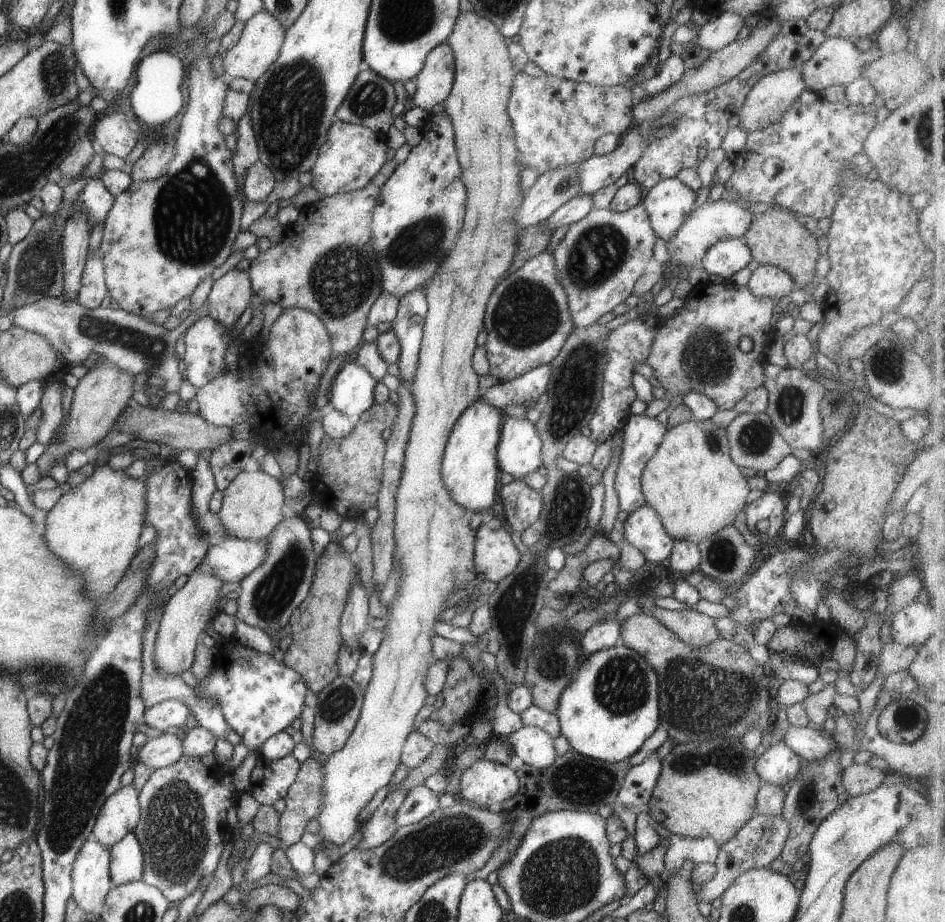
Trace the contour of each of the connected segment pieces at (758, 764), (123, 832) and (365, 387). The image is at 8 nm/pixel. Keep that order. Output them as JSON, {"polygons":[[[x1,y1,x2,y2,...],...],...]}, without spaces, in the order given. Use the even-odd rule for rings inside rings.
{"polygons":[[[780,741,756,759,754,768,764,783,782,786,793,780,800,765,797,754]],[[130,785,120,787,105,800,94,823,91,838,105,848,116,844,134,830,140,820,138,791]],[[350,356,332,379,327,394,328,403,333,407,333,411,347,417,358,418,372,406,372,393,376,383,361,366,353,362]]]}

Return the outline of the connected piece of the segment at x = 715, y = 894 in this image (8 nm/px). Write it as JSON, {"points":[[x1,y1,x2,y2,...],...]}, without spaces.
{"points":[[755,815,729,838,725,844,719,847,714,866,715,875,696,893,697,902,704,900,715,904,721,894,731,885,731,882,741,873,752,867,765,867,775,858,779,857,785,840,789,833,788,821,783,815]]}

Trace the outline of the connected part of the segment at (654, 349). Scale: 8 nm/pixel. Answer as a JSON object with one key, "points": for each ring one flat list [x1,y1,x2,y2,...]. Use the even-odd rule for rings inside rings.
{"points":[[723,280,715,286,701,283,701,286,695,286,695,288,703,288,701,296,697,296,694,303,686,300,684,310,673,318,664,320,651,344,645,363,653,368,655,378,666,394,663,399,647,403,642,416,654,418,666,408,673,395,679,394,683,398,688,391,711,398,719,411,730,410,735,402,749,391,764,386,763,352,765,346,768,346,775,337,775,328,771,327,771,314,776,309,774,300,755,297,746,286,736,286,728,280],[741,336,750,338,753,343,753,349,746,354,738,348,738,338]]}

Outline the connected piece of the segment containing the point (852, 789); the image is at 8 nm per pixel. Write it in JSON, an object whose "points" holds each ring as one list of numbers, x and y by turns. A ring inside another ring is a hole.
{"points":[[852,763,841,774,841,785,844,787,848,797,865,795,878,788,885,773,878,769,870,768,867,765,856,765]]}

